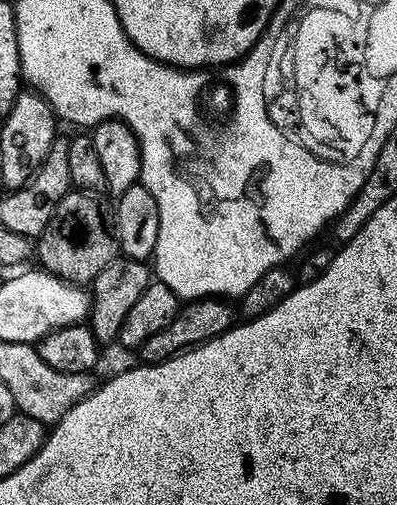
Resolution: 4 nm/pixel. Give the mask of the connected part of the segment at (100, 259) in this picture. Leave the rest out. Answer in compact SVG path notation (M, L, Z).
M71 189L56 206L56 213L48 222L34 246L39 265L55 278L73 284L90 284L118 257L118 243L113 227L104 223L104 210L95 193Z

